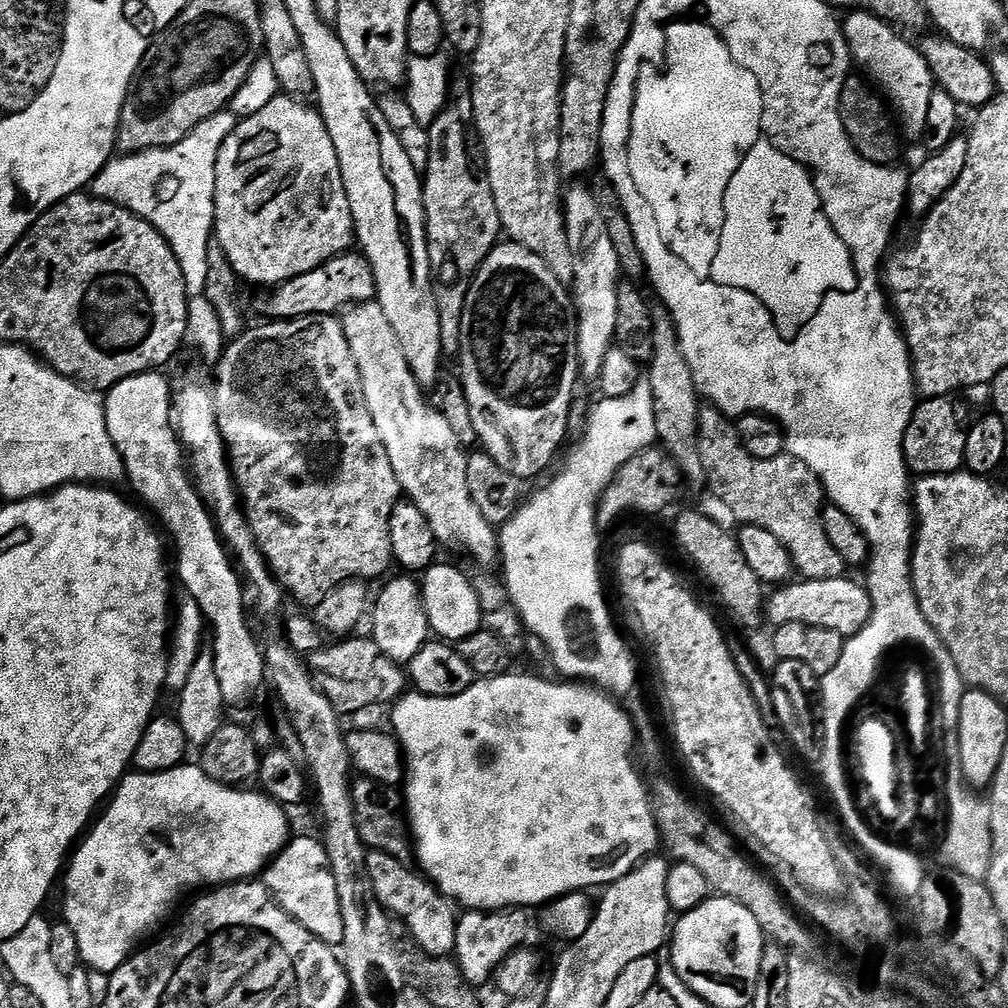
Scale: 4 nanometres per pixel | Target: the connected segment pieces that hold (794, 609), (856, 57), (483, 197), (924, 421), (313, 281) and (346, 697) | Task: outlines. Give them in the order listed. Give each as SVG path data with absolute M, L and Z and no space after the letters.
M844 576L833 580L805 580L800 584L785 583L777 587L776 592L767 597L766 620L776 628L786 626L790 622L822 626L826 630L834 630L844 637L856 636L868 625L872 613L872 599L863 583L855 584Z
M865 12L851 13L843 21L842 27L855 67L861 68L859 71L882 93L883 99L898 117L903 135L919 141L924 134L926 113L930 110L930 94L934 87L932 71L919 47L903 40L899 36L901 33L893 25Z
M453 79L450 84L451 99L445 103L443 110L434 118L432 124L427 125L428 137L430 138L430 158L426 170L422 174L422 183L424 186L424 233L428 235L428 257L430 258L430 266L432 267L432 289L434 290L434 298L438 306L438 322L440 323L440 346L445 353L459 353L460 335L462 334L462 310L466 310L466 294L472 285L472 279L476 277L476 271L482 266L482 262L492 253L498 241L502 236L500 227L500 219L498 218L498 206L494 206L494 194L490 190L490 182L488 181L488 171L486 170L486 162L484 161L484 146L480 143L480 135L476 129L476 119L474 118L474 106L472 105L472 85L467 79Z
M929 396L917 403L904 435L904 463L909 473L917 477L941 476L964 468L968 434L965 425L960 425L952 402L947 396Z
M349 250L343 256L336 256L333 260L327 260L322 266L310 270L293 280L287 280L285 284L279 285L275 289L273 296L268 296L260 304L260 312L269 321L277 320L297 320L303 316L326 316L339 313L349 306L366 304L375 301L376 283L374 282L374 272L370 262L356 250Z
M341 639L339 642L331 643L334 645L325 646L307 657L308 671L312 673L317 688L322 694L326 694L326 698L330 698L336 711L341 714L364 712L375 704L395 705L406 692L405 669L390 658L386 658L386 654L378 650L375 640L356 639Z

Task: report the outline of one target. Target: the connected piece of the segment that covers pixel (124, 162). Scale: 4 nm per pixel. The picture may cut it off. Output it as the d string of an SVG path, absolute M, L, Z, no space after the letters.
M231 110L214 114L173 148L117 155L90 185L91 195L138 214L160 231L182 266L189 297L203 296L206 290L206 274L209 273L206 248L214 237L216 223L218 150L237 123L238 117Z

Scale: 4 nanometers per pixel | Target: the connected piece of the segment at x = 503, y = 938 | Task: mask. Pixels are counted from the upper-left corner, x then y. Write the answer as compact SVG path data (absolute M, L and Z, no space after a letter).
M506 908L498 912L468 910L457 919L454 959L466 982L473 986L493 983L497 970L503 966L509 954L525 947L528 916L529 913L523 908Z

